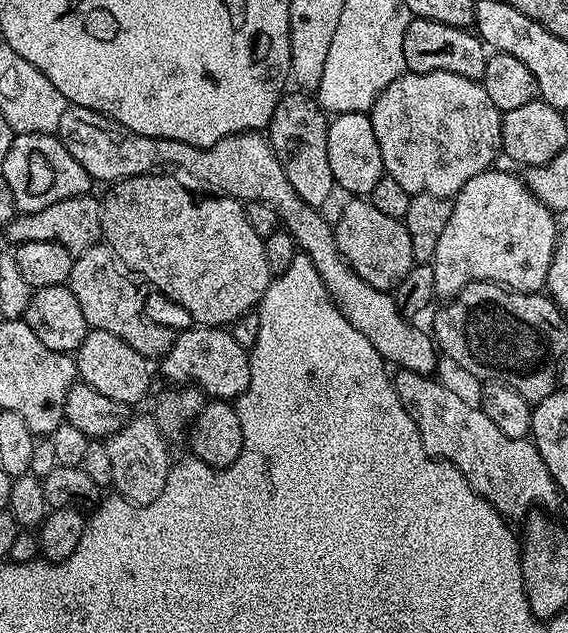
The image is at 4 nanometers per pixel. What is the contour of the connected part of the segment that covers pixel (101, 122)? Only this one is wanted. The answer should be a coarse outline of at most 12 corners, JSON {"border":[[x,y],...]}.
{"border":[[68,105],[57,137],[96,183],[176,170],[275,207],[345,320],[428,376],[437,347],[339,255],[262,133],[141,136]]}

